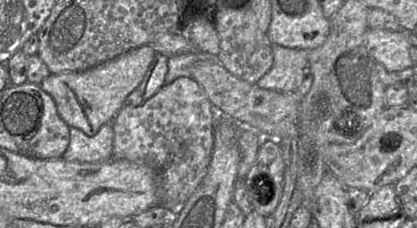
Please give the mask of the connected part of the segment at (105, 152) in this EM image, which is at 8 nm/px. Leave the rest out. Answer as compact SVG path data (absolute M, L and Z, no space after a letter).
M112 122L106 123L95 136L88 136L70 127L69 146L62 158L69 162L104 162L112 159L114 131Z

